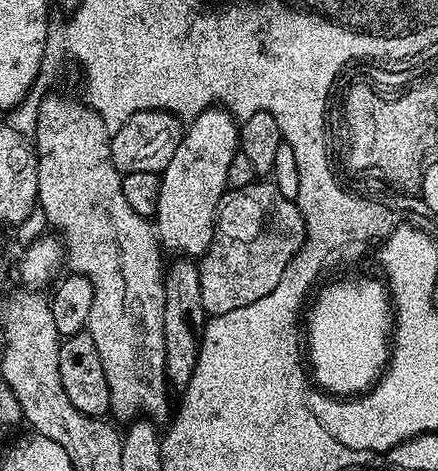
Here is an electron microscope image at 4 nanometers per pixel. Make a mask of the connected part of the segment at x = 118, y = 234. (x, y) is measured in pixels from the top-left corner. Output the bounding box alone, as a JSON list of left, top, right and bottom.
[34,96,170,422]

